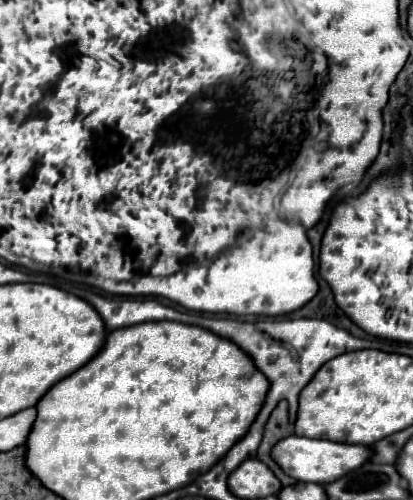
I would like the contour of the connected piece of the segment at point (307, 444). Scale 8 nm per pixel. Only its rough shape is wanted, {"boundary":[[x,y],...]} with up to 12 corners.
{"boundary":[[285,437],[271,459],[297,481],[331,483],[371,449]]}

